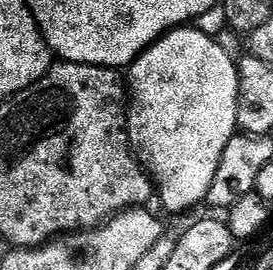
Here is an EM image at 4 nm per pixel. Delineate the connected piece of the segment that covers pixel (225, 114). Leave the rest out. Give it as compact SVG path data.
M178 28L164 34L153 46L148 46L141 53L132 66L127 70L127 121L129 124L129 145L133 147L138 162L145 167L154 187L156 197L161 197L161 202L167 209L175 214L181 214L192 206L204 203L209 197L209 189L215 180L215 172L219 172L219 160L223 160L223 152L227 144L232 140L237 129L237 97L239 96L239 80L237 79L237 62L227 51L221 47L222 43L211 36L203 36L195 28Z

